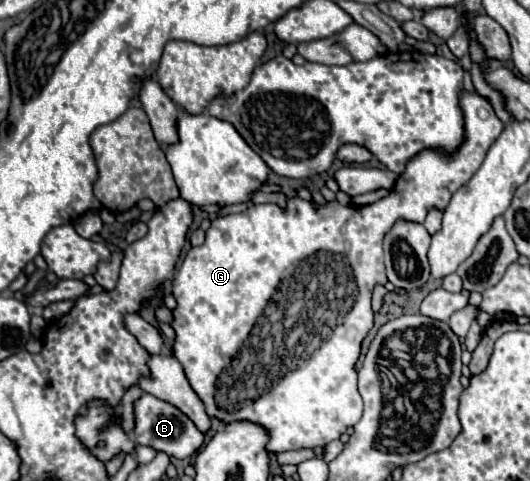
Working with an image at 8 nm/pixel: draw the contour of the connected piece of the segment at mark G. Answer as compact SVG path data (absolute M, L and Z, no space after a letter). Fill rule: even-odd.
M464 91L460 93L460 109L464 115L464 141L462 145L454 151L454 153L444 153L438 149L424 149L420 151L416 157L412 157L406 163L406 171L398 177L396 185L392 187L390 195L372 203L372 205L364 205L364 207L354 207L354 205L340 205L336 199L334 201L326 201L324 205L316 203L316 201L306 201L300 197L290 197L286 201L286 209L278 207L276 203L266 203L266 205L254 205L242 213L234 213L234 215L226 215L226 217L218 217L212 221L210 229L206 231L206 241L200 247L192 247L182 265L180 265L180 275L176 273L176 279L172 281L172 295L176 299L176 309L172 309L172 329L176 333L176 339L172 343L172 351L174 357L180 361L180 365L184 367L184 373L192 385L192 389L196 391L196 395L202 399L206 413L210 419L220 419L222 423L232 423L232 421L252 421L260 427L266 429L270 441L266 445L268 453L284 453L284 451L298 451L298 449L314 449L318 445L328 445L334 439L340 439L340 435L348 429L354 427L356 421L360 421L362 417L362 397L358 393L358 371L356 371L356 361L360 357L360 349L362 349L362 341L364 337L370 333L370 329L374 327L374 311L372 311L372 289L376 285L386 285L386 273L384 273L384 263L382 263L382 239L388 233L388 229L392 229L392 225L396 221L416 221L416 223L424 223L428 211L438 209L444 211L452 199L452 195L456 193L456 189L460 189L462 185L466 185L470 181L470 177L478 171L478 167L484 161L486 151L490 149L490 145L494 143L494 139L502 133L502 121L496 117L490 101L486 97L480 97L476 91ZM312 325L326 325L322 337L324 341L318 343L318 349L306 349L306 345L310 345L312 339ZM270 369L274 369L274 377L268 377L268 383L250 383L254 381L254 377L264 377L270 375Z

